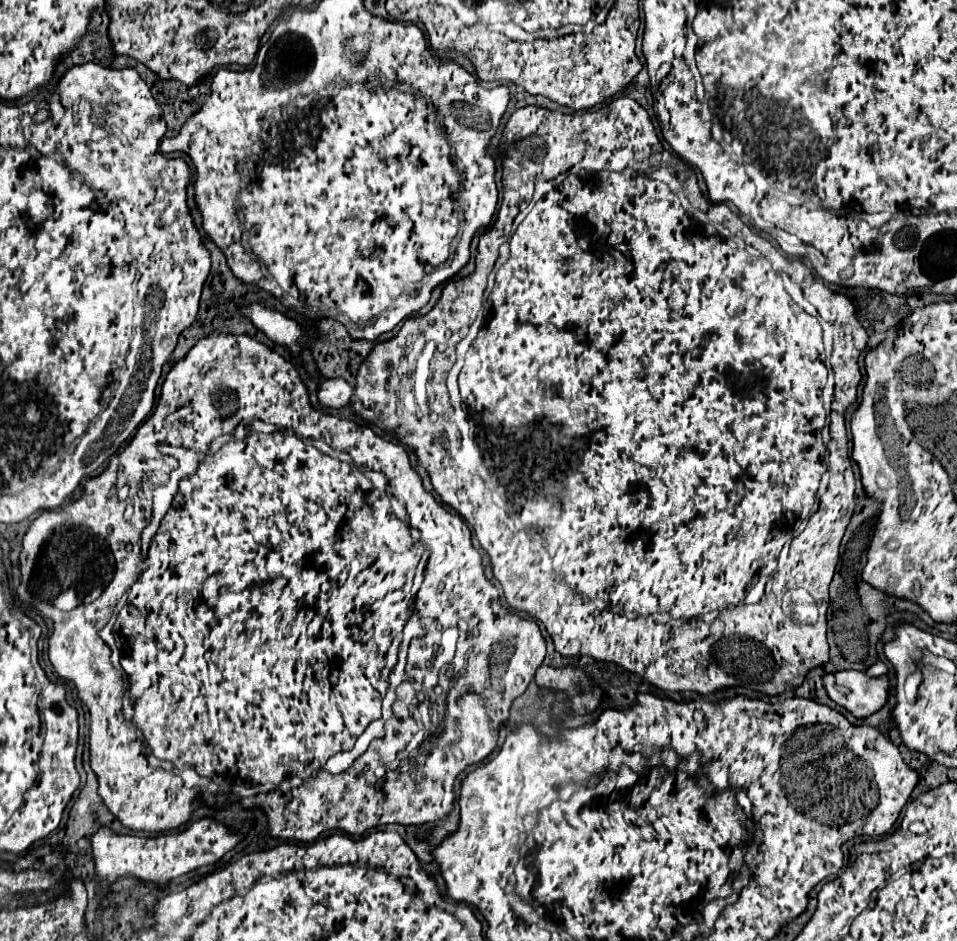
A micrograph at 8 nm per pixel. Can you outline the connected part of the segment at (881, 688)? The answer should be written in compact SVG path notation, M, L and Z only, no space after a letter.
M841 670L823 678L825 690L833 702L849 710L855 718L867 718L879 712L889 698L889 678L873 678L855 670Z

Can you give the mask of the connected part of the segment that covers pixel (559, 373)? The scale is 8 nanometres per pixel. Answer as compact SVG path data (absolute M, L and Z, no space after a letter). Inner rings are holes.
M617 98L617 100L613 100L613 102L611 102L611 104L607 104L607 106L603 106L603 108L601 108L601 110L587 110L587 112L575 112L575 114L563 114L563 112L559 112L559 110L555 110L555 112L553 112L553 110L547 110L547 108L541 108L541 106L525 106L525 108L519 108L519 110L517 110L517 112L513 112L513 116L511 116L511 118L509 118L509 122L507 122L507 126L505 126L505 130L503 130L503 188L505 188L505 198L503 198L503 206L501 206L501 210L499 210L499 218L497 218L497 222L495 222L495 224L493 224L493 226L491 226L491 228L489 228L489 230L487 230L487 232L485 232L485 234L483 234L483 236L481 236L481 240L479 240L479 248L477 248L477 250L479 250L479 252L477 252L477 258L475 258L475 262L477 262L477 268L475 268L475 272L473 272L473 274L471 274L471 276L467 276L467 278L463 278L463 280L453 280L453 282L449 282L449 284L447 284L447 286L445 286L445 288L443 288L443 296L441 296L441 300L439 300L439 302L437 302L437 306L435 306L435 308L433 308L433 310L431 310L431 312L429 312L429 314L425 314L425 316L415 316L415 318L411 318L411 320L407 320L407 322L405 322L405 324L403 324L403 328L401 328L401 330L399 330L399 334L397 334L397 336L395 336L395 338L393 338L393 340L387 340L387 342L381 342L381 344L377 344L377 346L375 346L375 348L373 348L373 352L371 352L371 354L369 354L369 356L367 356L367 360L365 360L365 362L363 362L363 364L361 364L361 368L359 368L359 374L357 374L357 386L355 386L355 394L353 394L353 398L351 398L351 406L353 406L353 410L355 410L355 412L357 412L357 414L359 414L359 416L361 416L361 418L365 418L365 420L367 420L367 422L369 422L369 424L371 424L371 426L377 426L377 428L379 428L379 430L381 430L381 432L387 432L387 434L391 434L391 436L395 436L395 438L397 438L397 440L399 440L399 442L401 442L401 444L405 444L405 446L411 446L411 448L413 448L413 452L415 452L415 454L417 454L417 458L419 458L419 464L421 464L421 466L423 466L423 468L427 468L427 472L429 472L429 476L431 476L431 484L433 484L433 488L435 488L435 490L437 490L437 492L439 492L439 496L441 496L441 498L443 498L443 502L445 502L445 504L449 504L449 506L451 506L451 508L453 508L453 510L457 510L457 512L459 512L459 514L461 514L461 516L463 516L463 520L465 520L465 522L467 522L467 524L469 524L469 528L473 528L473 532L475 532L475 536L477 536L477 540L479 540L479 544L481 544L481 546L483 546L483 550L487 550L487 554L489 554L489 556L491 556L491 564L493 564L493 574L495 574L495 578L497 578L497 580L499 580L499 584L501 584L501 588L503 588L503 594L505 594L505 600L507 600L507 604L509 604L509 606L511 606L511 608L515 608L515 610L521 610L521 612L527 612L527 614L529 614L529 616L533 616L533 618L537 618L537 620L539 620L539 622L543 622L543 624L545 624L545 628L547 628L547 632L549 632L549 636L551 636L551 638L553 638L553 644L555 644L555 650L557 650L557 652L559 652L559 654L561 654L561 656L591 656L591 658L595 658L595 660L605 660L605 662L615 662L615 664L619 664L619 666L623 666L623 668L625 668L625 670L629 670L629 672L633 672L633 674L639 674L639 676L645 676L645 678L647 678L647 680L649 680L649 682L651 682L651 684L653 684L653 686L657 686L657 688L663 688L663 690L671 690L671 692L687 692L687 690L693 690L693 692L699 692L699 694L703 694L703 696L707 696L707 694L715 694L715 692L721 692L721 690L725 690L725 688L735 688L735 686L751 686L751 688L753 688L753 690L757 690L757 692L763 692L763 694L765 694L765 696L779 696L779 694L783 694L783 692L787 692L787 690L795 690L795 688L797 688L797 686L799 686L799 684L801 684L801 682L803 682L803 678L805 678L805 676L807 676L807 672L809 672L809 670L813 670L813 668L817 668L817 666L823 666L823 664L827 664L827 660L829 660L829 644L827 644L827 622L825 622L825 614L827 614L827 608L829 608L829 584L831 584L831 578L833 578L833 574L835 574L835 568L837 568L837 562L839 562L839 544L841 544L841 538L843 538L843 534L845 534L845 528L847 528L847 524L849 524L849 520L851 520L851 514L853 514L853 508L855 508L855 502L853 502L853 492L855 492L855 476L853 476L853 468L851 468L851 458L849 458L849 446L847 446L847 430L845 430L845 416L843 416L843 414L845 414L845 410L847 410L847 406L849 406L849 404L851 404L851 402L855 402L855 398L857 398L857 384L859 384L859 382L861 382L861 372L859 372L859 366L857 366L857 358L859 358L859 354L861 354L861 350L863 350L863 348L865 348L865 344L867 344L867 340L869 340L869 336L867 336L867 332L865 332L865 330L863 330L863 326L861 326L861 324L859 324L859 320L857 320L857 318L855 318L855 308L853 308L853 304L851 304L851 302L849 302L849 300L847 300L847 298L845 298L845 295L843 295L843 294L840 294L840 293L836 293L836 292L831 292L831 298L829 298L829 290L827 290L827 292L823 292L823 296L821 296L821 294L817 294L817 292L815 292L815 290L809 290L809 288L811 288L811 284L813 284L813 282L811 282L811 280L815 280L815 282L821 282L821 284L823 284L823 286L825 286L825 288L828 288L828 287L827 287L827 286L826 286L826 285L825 285L825 284L824 284L824 283L823 283L823 282L822 282L822 281L821 281L821 280L819 280L819 279L818 279L818 278L817 278L817 277L816 277L816 276L815 276L815 275L814 275L814 274L813 274L813 273L812 273L812 270L811 270L811 269L809 269L809 268L807 268L807 267L806 267L806 266L805 266L805 265L804 265L804 264L803 264L803 263L802 263L802 262L800 262L800 260L798 260L798 259L796 259L796 258L789 258L789 257L787 257L787 256L786 256L786 255L783 255L783 254L781 254L781 253L779 253L779 252L778 252L778 251L780 251L780 250L779 250L779 249L777 249L777 248L775 248L775 246L773 246L773 244L771 244L771 242L769 242L769 240L767 240L767 238L763 238L763 236L759 236L759 234L757 234L757 232L753 232L753 230L751 230L751 228L749 228L749 226L747 226L747 224L745 224L745 222L743 222L743 220L741 220L741 218L739 218L739 216L737 216L737 214L735 214L735 212L733 212L733 210L731 210L731 208L729 208L729 206L725 206L725 204L715 204L715 202L709 202L709 200L707 200L707 198L705 198L705 196L703 196L703 200L701 200L701 198L697 198L697 202L695 202L695 204L693 204L693 202L685 202L685 204L683 204L683 192L681 192L681 194L679 194L679 192L677 192L677 190L673 190L673 188L671 188L671 186L669 186L669 182L673 182L673 180L671 180L671 178L673 178L673 176L671 176L671 172L675 172L675 168L677 168L677 164L681 164L681 162L679 162L679 160L677 160L677 158L671 158L671 156L669 156L669 154L665 154L665 148L663 148L663 146L661 146L661 142L659 142L659 138L657 138L657 132L655 132L655 126L653 126L653 124L651 124L651 118L649 118L649 114L647 114L647 110L645 110L645 108L643 108L643 106L639 106L639 104L637 104L637 102L635 102L635 100L631 100L631 98ZM535 170L543 170L543 176L549 176L549 178L555 178L555 176L557 176L557 178L559 178L559 176L561 176L561 178L565 178L565 180L563 180L563 184L561 184L561 186L557 186L557 188L553 188L553 190L551 190L551 192L549 192L549 194L545 194L545 196L543 196L543 198L541 198L541 200L537 200L537 202L535 202L535 206L533 206L533 208L531 208L531 212L529 212L529 214L527 214L527 218L525 218L525 220L523 220L523 222L521 222L521 224L519 224L519 228L517 228L517 232L515 232L515 234L513 234L513 238L511 238L511 240L509 240L509 232L511 232L511 224L513 224L513 220L515 220L515 216L517 216L517 214L519 214L519 212L521 212L521 210L523 210L523 208L527 208L527 204L529 204L529 202L531 202L531 198L533 198L533 182L535 182L535 180L537 180L537 172L535 172ZM507 240L509 240L509 246L511 246L511 258L509 258L509 260L507 260L507 264L505 264L505 266L501 266L501 268L499 268L499 272L497 272L497 280L495 280L495 288L493 288L493 292L491 292L491 296L489 296L489 300L487 300L487 302L485 302L485 324L483 324L483 326L481 326L481 330L479 330L479 336L477 336L477 338L475 338L475 342L473 342L473 346L471 346L471 348L469 348L469 350L467 350L467 354L465 354L465 364L463 364L463 370L461 370L461 374L459 374L459 390L461 390L461 398L463 398L463 406L465 406L465 410L467 410L467 414L465 414L465 410L461 410L461 404L453 404L453 406L451 406L451 404L449 404L449 392L447 392L447 386L445 386L445 378L447 378L447 372L449 372L449 370L451 370L451 366L453 366L453 364L455 364L455 360L457 360L457 354L455 354L455 346L457 346L457 344L459 344L459 342L461 342L461 340L463 340L463 338L465 338L465 336L467 336L467 332L469 332L469 326L471 326L471 324L473 324L473 320L475 320L475 318L477 318L477 314L479 314L479 310L481 310L481 306L483 306L483 292L485 292L485 284L487 284L487 276L489 276L489 272L491 272L491 270L493 270L493 266L495 266L495 262L497 262L497 258L499 258L499 246L501 246L501 244L505 244L505 242L507 242ZM821 298L823 298L823 300L831 300L831 302L829 302L829 306L827 306L827 304L819 304L819 306L813 306L813 300L821 300ZM819 312L829 312L829 318L823 318L823 316L821 316L821 314L819 314ZM823 442L824 442L824 443L825 443L825 444L827 444L827 443L828 443L828 442L829 442L829 446L827 446L827 448L829 448L829 472L828 472L828 471L826 471L826 472L825 472L825 470L827 470L827 464L825 464L825 446L823 446ZM815 496L817 496L817 498L818 498L818 499L819 499L819 498L820 498L820 497L821 497L821 500L819 500L819 510L817 510L817 512L815 512L815 514L813 514L813 516L811 516L811 518L809 518L809 512L811 512L811 508L813 508L813 504L815 504ZM807 518L809 518L809 522L807 522L807 526L805 526L805 530L803 530L803 532L801 532L801 534L799 534L799 536L797 536L797 538L793 538L793 542L791 542L791 548L789 548L789 554L787 554L787 560L785 560L785 564L779 564L779 566L777 566L777 558L779 558L779 552L781 552L781 548L783 548L783 546L785 546L785 542L787 542L787 540L791 540L791 536L793 536L793 530L795 530L795 528L797 528L797 526L799 526L799 522L803 522L803 520L807 520ZM775 566L777 566L777 572L775 572L775 574L773 574L773 578L771 578L771 580L769 580L769 582L767 582L767 586L765 586L765 594L763 594L763 598L761 598L761 600L759 600L759 602L757 602L757 604L739 604L739 608L737 608L737 606L735 606L735 610L723 610L723 612L721 612L721 614L713 614L713 612L715 612L715 608L713 608L713 602L711 602L711 598L709 598L709 600L707 600L707 598L705 598L705 594L707 594L707 590L711 590L711 588L713 588L713 590L715 590L715 588L719 588L719 590L747 590L747 588L749 588L749 586L751 586L751 584L753 584L753 582L757 582L757 580L759 580L759 570L771 570L771 572L773 572L773 570L775 570ZM715 616L719 616L719 622L721 622L721 624L723 624L723 630L715 630L715 620L713 620L713 618L715 618ZM759 646L763 646L763 648L765 648L765 650L767 650L767 654L759 654Z

